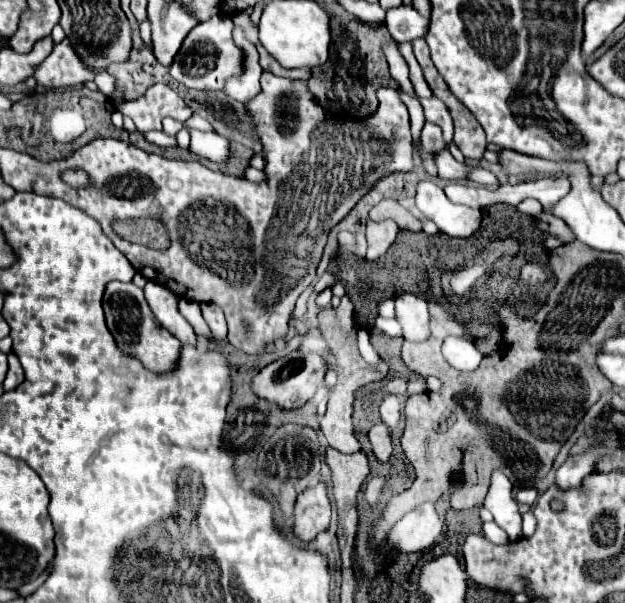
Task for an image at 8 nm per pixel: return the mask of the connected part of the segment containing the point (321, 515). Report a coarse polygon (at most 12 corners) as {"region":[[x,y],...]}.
{"region":[[326,484],[306,488],[294,508],[294,532],[310,542],[326,530]]}

